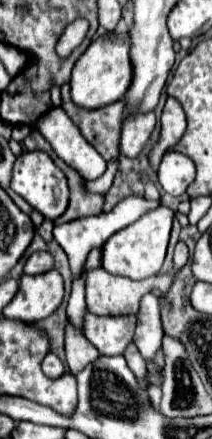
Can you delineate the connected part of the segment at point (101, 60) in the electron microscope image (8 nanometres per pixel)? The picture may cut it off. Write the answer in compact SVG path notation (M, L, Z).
M107 34L91 42L91 46L77 60L71 76L71 100L79 108L99 110L121 100L131 84L131 60L129 60L129 36L127 34Z

